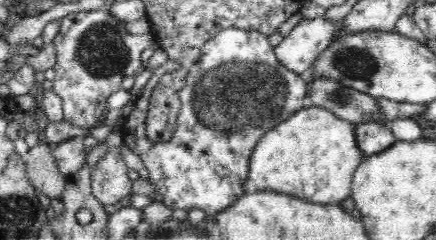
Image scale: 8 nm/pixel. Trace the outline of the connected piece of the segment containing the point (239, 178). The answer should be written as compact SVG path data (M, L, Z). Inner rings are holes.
M237 27L223 29L203 45L197 61L190 66L189 73L186 74L185 87L178 93L182 105L178 114L177 128L172 139L164 145L147 138L149 95L155 83L160 81L157 73L159 69L154 70L155 73L152 73L143 93L133 102L135 109L125 119L119 134L123 138L123 144L143 161L150 175L147 181L163 195L165 205L172 210L202 209L207 218L211 218L243 197L247 189L242 184L247 183L253 148L269 129L277 127L281 121L289 119L304 108L303 99L307 97L308 77L281 65L281 62L277 61L273 46L269 44L268 37L264 34Z

